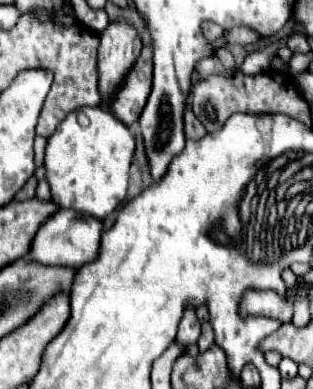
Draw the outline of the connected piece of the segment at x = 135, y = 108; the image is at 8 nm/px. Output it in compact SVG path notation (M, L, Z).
M144 45L136 67L128 73L128 81L120 87L116 103L112 103L112 113L128 127L138 121L146 99L152 89L152 47Z

